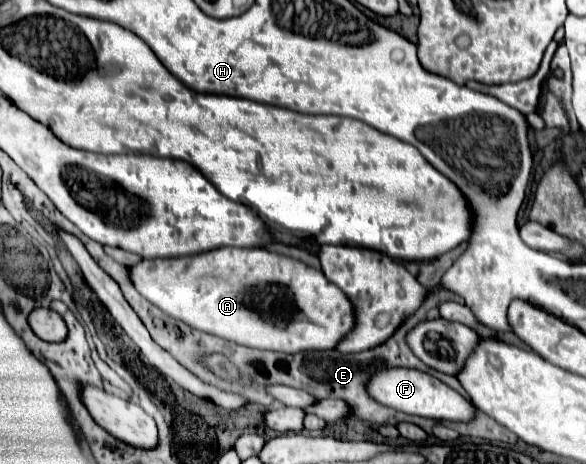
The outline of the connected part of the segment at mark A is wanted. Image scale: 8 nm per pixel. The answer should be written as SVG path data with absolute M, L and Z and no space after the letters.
M219 247L189 257L143 259L129 267L129 277L139 295L167 315L245 347L281 353L335 349L337 339L353 327L349 299L319 269L263 247Z

